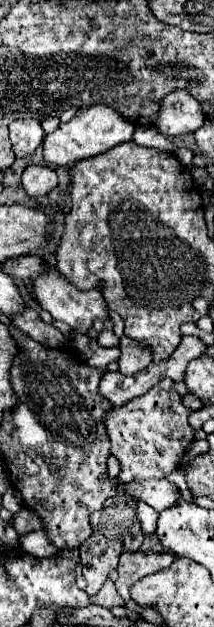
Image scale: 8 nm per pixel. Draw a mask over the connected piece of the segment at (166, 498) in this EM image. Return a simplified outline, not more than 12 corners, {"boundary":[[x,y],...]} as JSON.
{"boundary":[[167,479],[117,485],[155,511],[179,499],[177,485]]}

